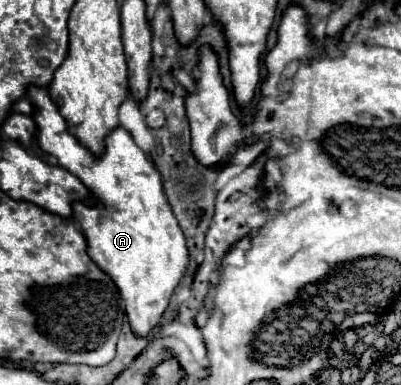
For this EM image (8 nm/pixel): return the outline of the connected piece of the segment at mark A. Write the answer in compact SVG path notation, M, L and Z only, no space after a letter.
M30 87L28 97L36 107L32 117L38 125L40 147L54 155L58 163L74 173L98 199L96 207L74 203L74 221L86 237L86 251L92 261L108 273L120 289L134 335L146 337L160 323L190 263L186 239L166 201L160 173L124 127L116 127L114 133L106 137L106 153L94 157L66 131L66 121L46 89Z

